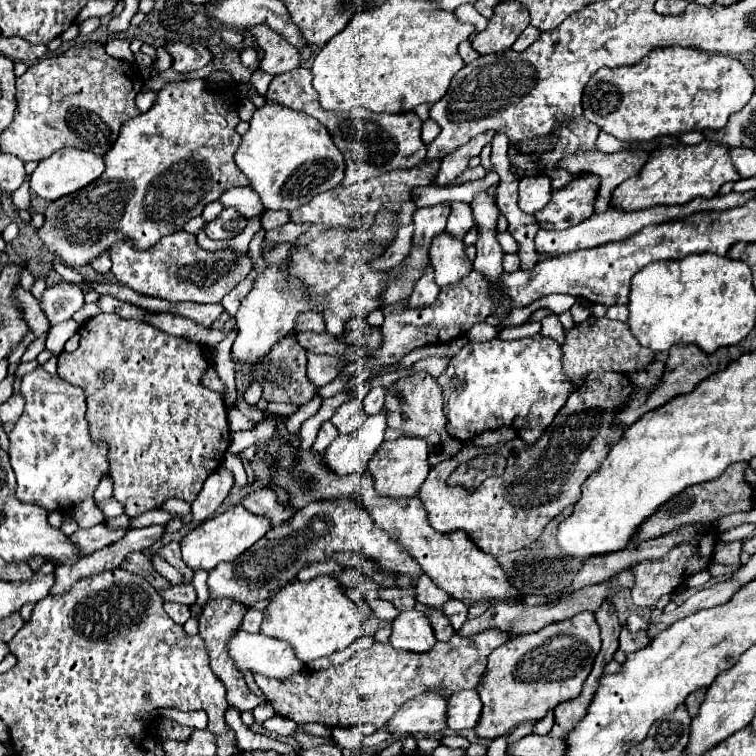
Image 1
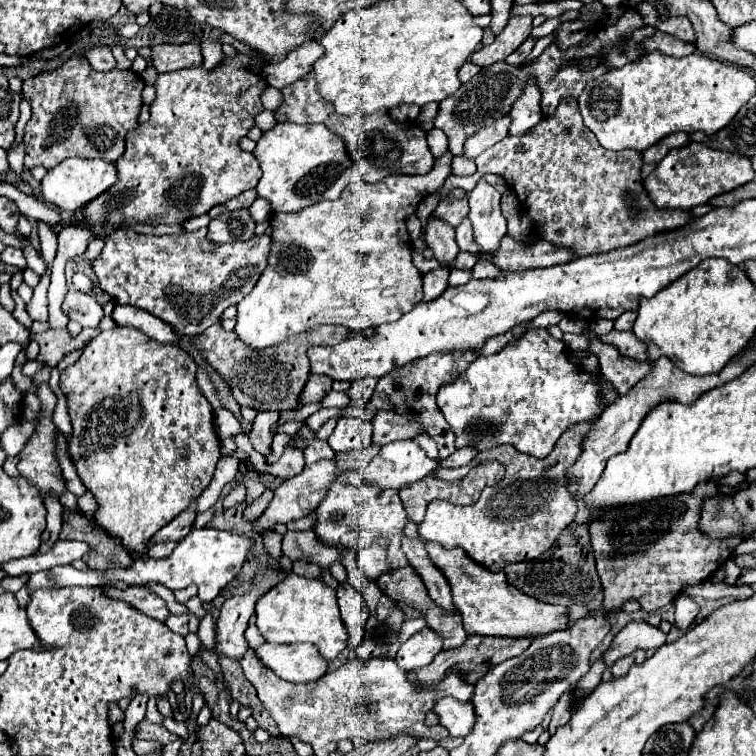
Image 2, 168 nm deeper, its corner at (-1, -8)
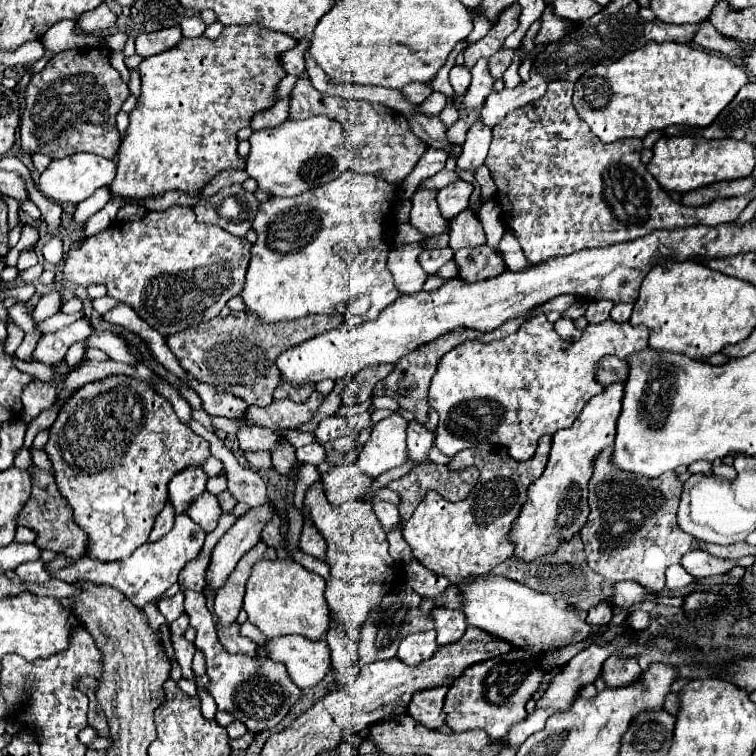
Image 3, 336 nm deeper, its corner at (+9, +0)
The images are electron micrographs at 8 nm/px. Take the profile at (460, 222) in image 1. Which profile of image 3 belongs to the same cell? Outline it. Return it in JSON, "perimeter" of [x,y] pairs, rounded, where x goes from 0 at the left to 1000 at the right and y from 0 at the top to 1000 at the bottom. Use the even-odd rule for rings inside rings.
{"perimeter":[[[614,278],[595,291],[595,328],[601,333],[608,328],[630,328],[640,320],[643,312],[638,296],[622,278]]]}

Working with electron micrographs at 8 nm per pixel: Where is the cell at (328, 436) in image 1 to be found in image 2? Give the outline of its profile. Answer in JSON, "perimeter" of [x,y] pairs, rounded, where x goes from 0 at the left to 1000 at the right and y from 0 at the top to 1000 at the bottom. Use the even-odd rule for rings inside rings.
{"perimeter":[[[399,566],[397,574],[407,582],[407,593],[402,595],[405,603],[405,614],[415,614],[421,608],[439,608],[442,606],[442,595],[429,585],[429,582],[418,582],[415,571],[410,566]]]}

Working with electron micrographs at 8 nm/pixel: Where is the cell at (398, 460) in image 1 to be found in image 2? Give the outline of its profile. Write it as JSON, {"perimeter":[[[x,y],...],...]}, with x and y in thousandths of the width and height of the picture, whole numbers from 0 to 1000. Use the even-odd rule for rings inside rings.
{"perimeter":[[[532,582],[505,590],[503,601],[481,622],[481,632],[503,646],[529,648],[558,635],[577,619],[579,608],[569,608],[548,582]]]}

